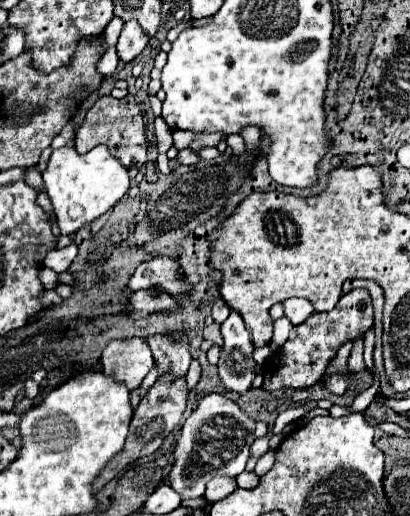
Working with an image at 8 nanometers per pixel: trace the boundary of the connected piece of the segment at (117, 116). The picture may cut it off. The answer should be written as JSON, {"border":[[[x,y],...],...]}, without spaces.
{"border":[[[112,95],[100,97],[90,111],[86,113],[84,123],[76,131],[74,147],[78,153],[88,153],[96,145],[106,145],[110,153],[126,167],[142,167],[146,163],[146,135],[144,135],[144,123],[142,123],[142,109],[134,101],[132,95],[124,99],[114,99]]]}

